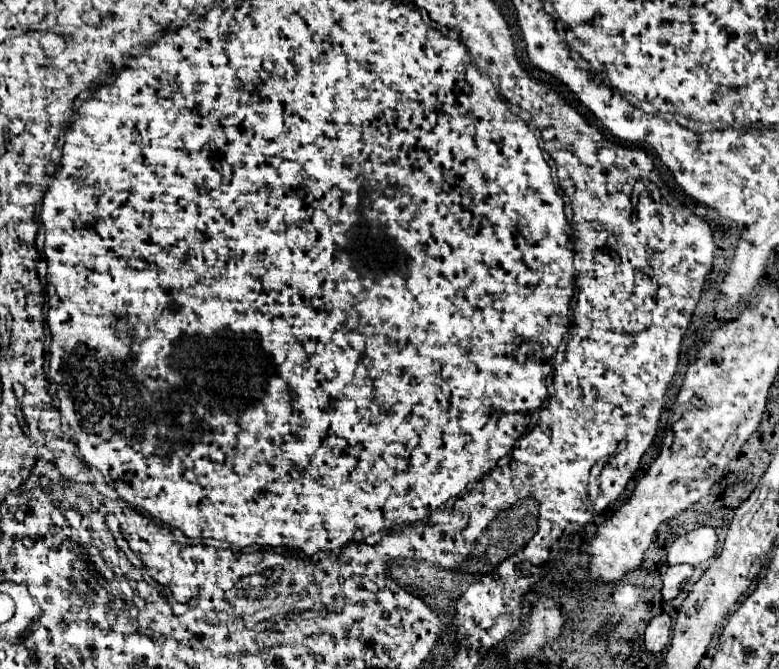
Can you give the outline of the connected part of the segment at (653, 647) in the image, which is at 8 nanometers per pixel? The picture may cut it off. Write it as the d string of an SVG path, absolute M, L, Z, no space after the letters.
M659 613L651 619L651 623L645 629L645 647L649 653L661 653L669 647L669 629L671 629L671 617L667 613Z

